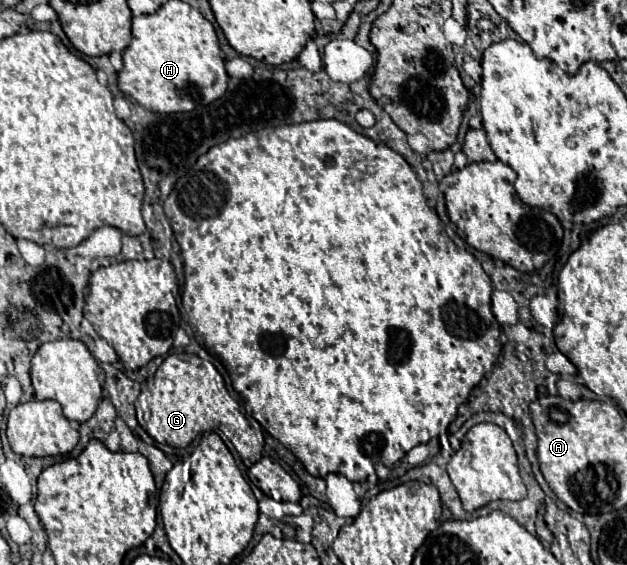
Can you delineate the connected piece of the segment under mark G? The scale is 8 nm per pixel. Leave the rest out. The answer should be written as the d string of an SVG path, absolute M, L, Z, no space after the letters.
M168 354L156 374L146 381L146 388L142 389L138 402L137 421L156 443L184 448L198 434L214 430L222 432L234 444L248 468L262 458L264 440L254 434L246 416L240 412L240 404L225 386L224 374L214 368L212 362L206 362L196 354Z

